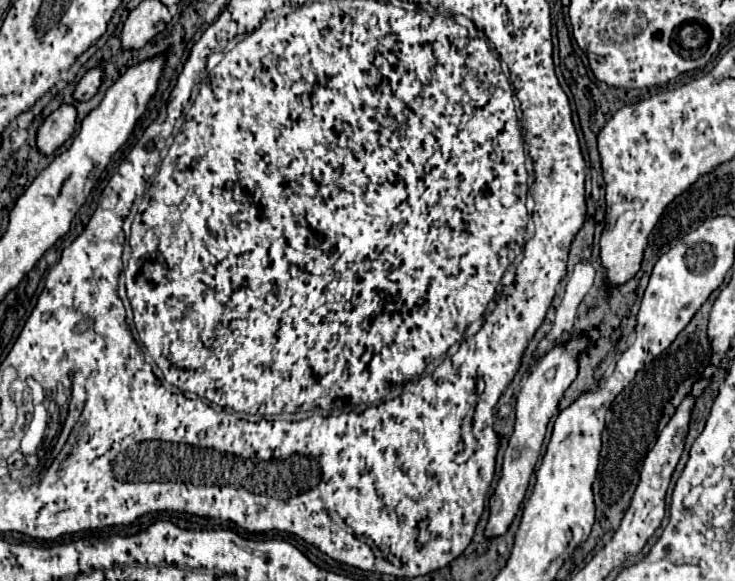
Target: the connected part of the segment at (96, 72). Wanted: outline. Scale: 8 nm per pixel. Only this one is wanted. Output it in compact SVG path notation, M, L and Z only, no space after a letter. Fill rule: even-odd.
M101 67L89 69L89 71L83 75L83 79L79 81L73 97L75 97L77 101L89 101L89 99L97 93L97 89L99 89L99 85L101 85L101 79L103 79L103 69L101 69Z

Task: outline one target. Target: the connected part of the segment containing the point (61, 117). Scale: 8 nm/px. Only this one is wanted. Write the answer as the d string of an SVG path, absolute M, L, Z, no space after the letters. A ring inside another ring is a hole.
M61 105L57 111L53 111L39 127L37 133L39 151L49 155L57 147L61 147L75 133L75 123L77 123L77 109L73 105Z

